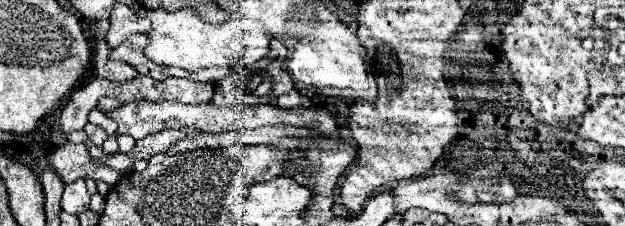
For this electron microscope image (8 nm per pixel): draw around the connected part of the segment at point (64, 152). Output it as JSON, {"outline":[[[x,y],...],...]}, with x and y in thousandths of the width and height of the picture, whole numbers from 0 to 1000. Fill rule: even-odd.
{"outline":[[[107,624],[104,642],[98,642],[85,677],[78,677],[75,721],[85,757],[91,757],[91,774],[98,783],[101,810],[117,810],[120,792],[146,783],[152,801],[168,801],[174,819],[184,819],[197,783],[197,765],[190,765],[178,739],[149,721],[149,704],[142,695],[139,650],[133,633],[120,642],[120,633]]]}

